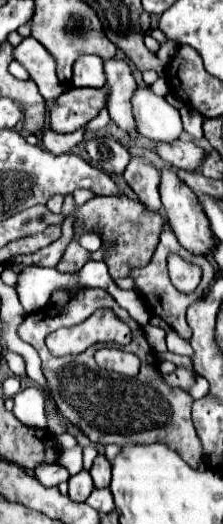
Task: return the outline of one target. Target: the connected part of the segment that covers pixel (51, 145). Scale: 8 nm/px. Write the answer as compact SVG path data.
M44 126L42 129L42 142L47 151L51 151L55 155L61 155L61 153L67 153L71 147L75 147L77 143L81 143L85 133L87 133L87 127L81 127L79 131L69 133L69 135L59 135L59 133L53 133L51 129Z

